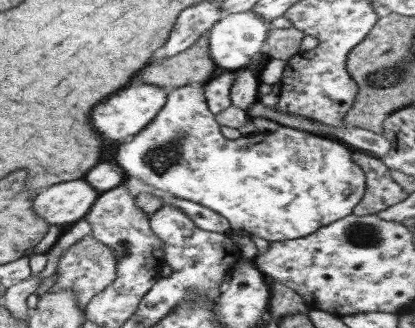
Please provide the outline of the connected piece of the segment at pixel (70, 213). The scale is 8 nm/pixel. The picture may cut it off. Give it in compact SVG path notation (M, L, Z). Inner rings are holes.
M84 178L44 188L32 202L33 213L50 225L76 223L88 212L98 193Z

